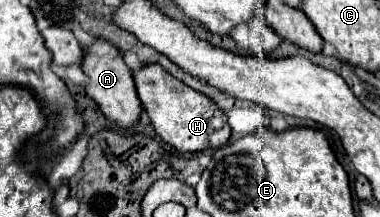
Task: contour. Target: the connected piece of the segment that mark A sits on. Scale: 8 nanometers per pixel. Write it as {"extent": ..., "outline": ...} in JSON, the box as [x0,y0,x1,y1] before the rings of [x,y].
{"extent":[81,38,141,126],"outline":[[[97,38],[93,44],[89,44],[85,48],[85,56],[81,60],[81,70],[87,76],[85,90],[99,104],[101,112],[109,120],[113,120],[121,126],[135,126],[139,120],[139,114],[141,114],[141,102],[137,98],[133,74],[131,74],[129,66],[123,62],[121,50],[117,50],[111,42]]]}

